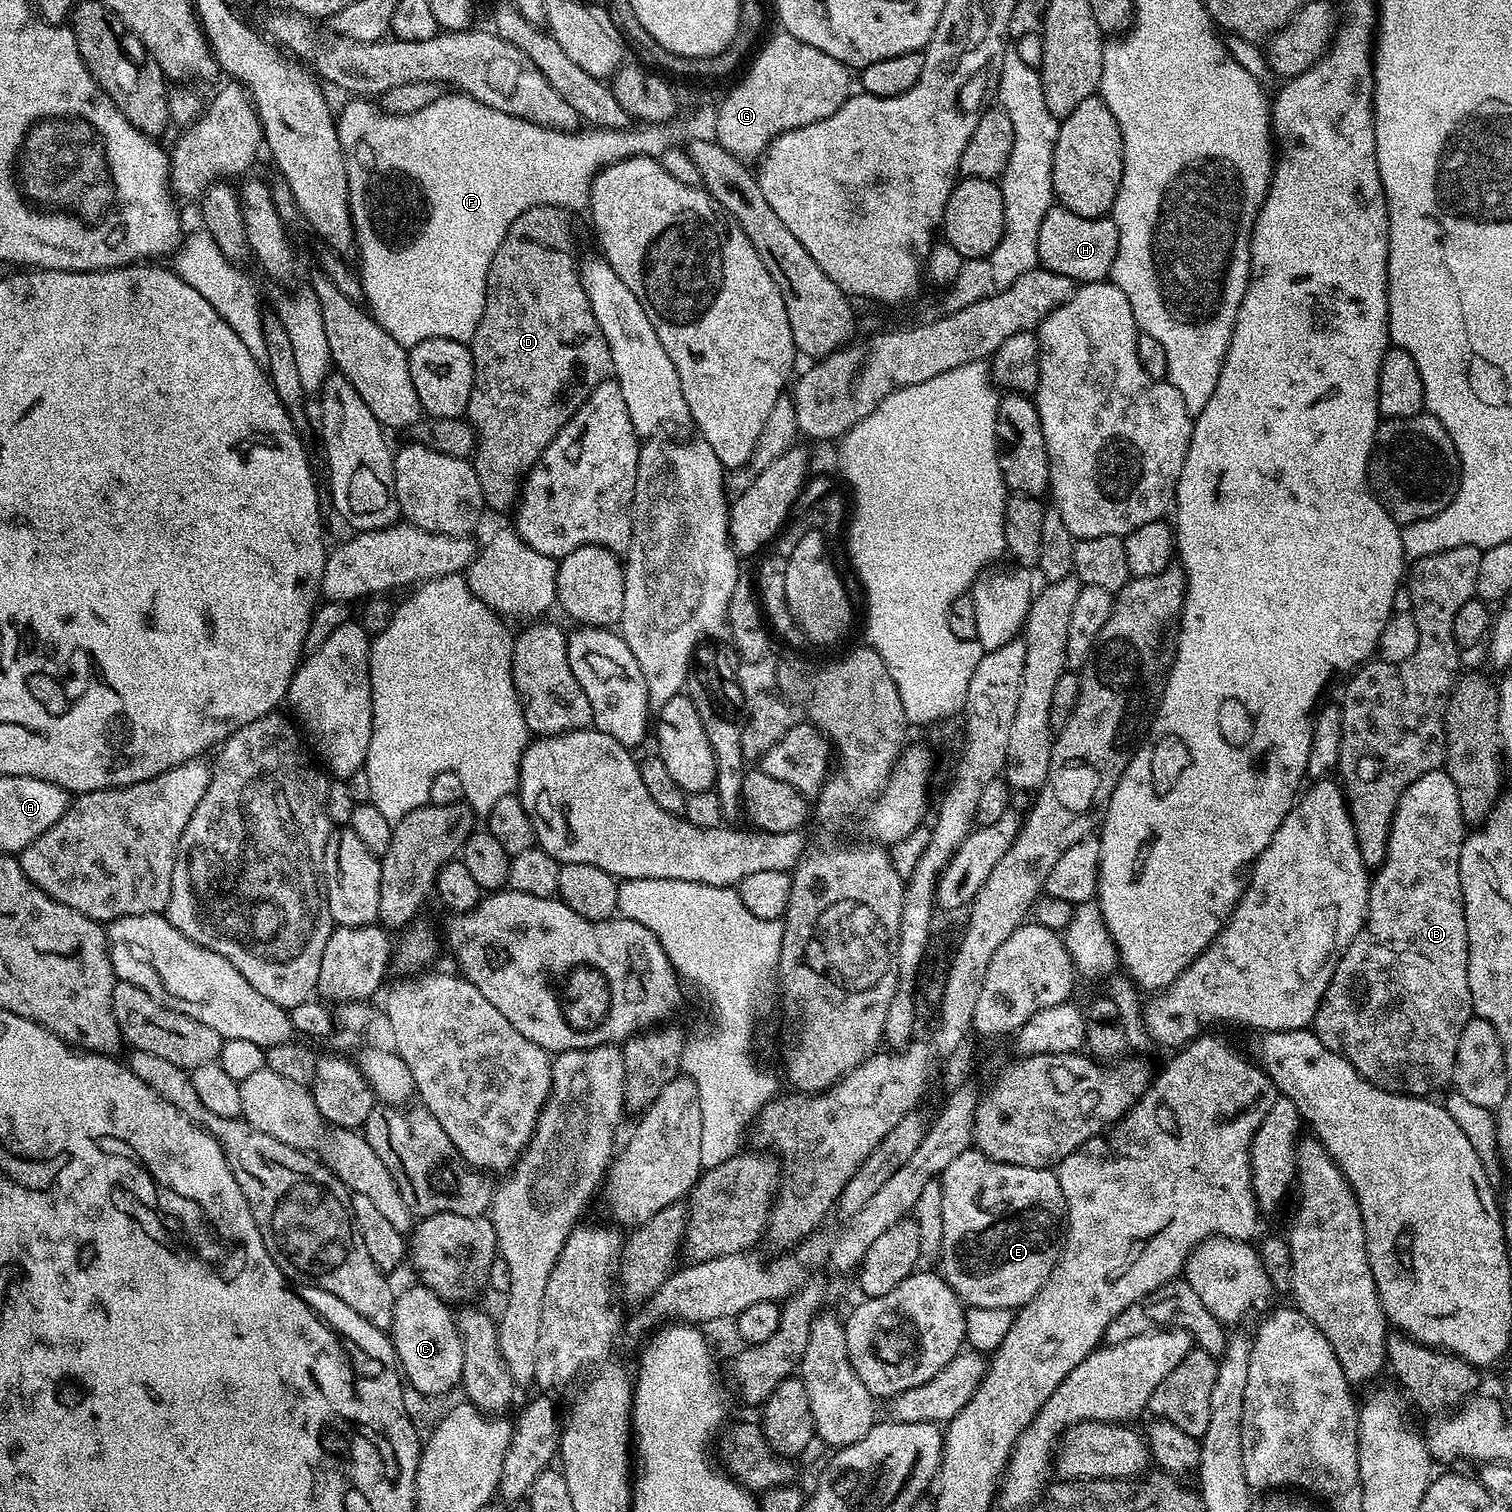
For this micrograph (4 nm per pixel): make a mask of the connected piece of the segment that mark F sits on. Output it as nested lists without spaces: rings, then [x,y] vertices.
[[[445,94],[437,101],[430,102],[426,110],[418,110],[405,116],[390,116],[380,111],[375,103],[364,98],[349,99],[344,109],[339,109],[336,133],[344,148],[344,161],[348,167],[348,201],[352,211],[352,229],[356,231],[355,247],[360,248],[360,268],[358,275],[364,285],[367,307],[371,315],[402,347],[410,349],[418,342],[426,342],[426,338],[450,338],[461,342],[471,341],[472,335],[478,330],[478,322],[486,306],[486,286],[490,262],[502,246],[502,238],[510,230],[510,226],[526,210],[537,208],[540,204],[554,204],[573,213],[585,211],[592,197],[592,183],[602,168],[609,168],[626,158],[635,156],[654,156],[659,158],[668,148],[675,147],[689,140],[715,140],[716,138],[716,108],[693,107],[689,116],[681,115],[673,118],[667,124],[644,124],[626,128],[594,128],[588,132],[557,132],[555,128],[542,128],[510,114],[502,114],[502,110],[494,110],[482,102],[463,94]]]

